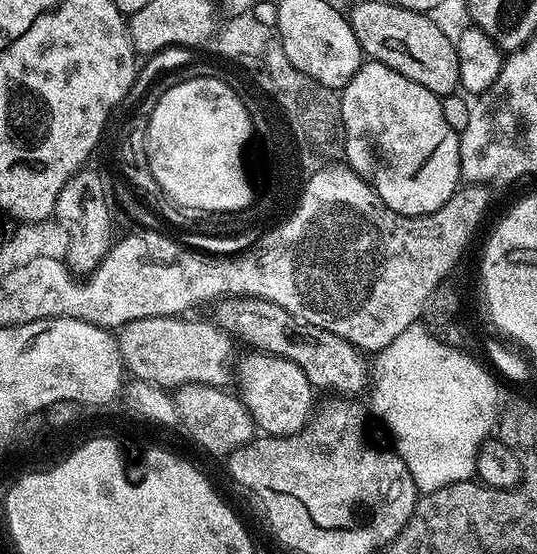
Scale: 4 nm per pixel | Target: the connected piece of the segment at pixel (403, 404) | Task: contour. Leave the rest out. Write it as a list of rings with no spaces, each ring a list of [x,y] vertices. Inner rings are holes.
[[[411,329],[405,336],[400,339],[391,339],[391,343],[387,343],[387,347],[383,347],[376,354],[375,360],[371,365],[371,390],[373,389],[373,409],[377,412],[377,417],[383,424],[389,428],[389,433],[393,436],[392,448],[395,450],[401,462],[404,463],[407,471],[411,473],[411,479],[417,484],[418,490],[422,494],[430,493],[436,489],[442,489],[448,485],[454,485],[460,481],[468,481],[476,474],[477,450],[475,446],[480,441],[481,434],[489,426],[489,420],[492,420],[492,410],[496,407],[493,398],[495,396],[493,390],[493,382],[489,381],[485,373],[481,372],[474,363],[466,360],[465,357],[447,349],[436,341],[430,340],[421,329]]]

